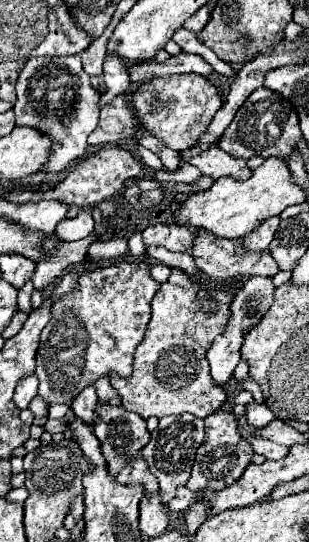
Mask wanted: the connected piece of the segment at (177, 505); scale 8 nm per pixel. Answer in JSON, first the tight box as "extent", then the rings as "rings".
{"extent":[166,487,196,513],"rings":[[[182,487],[182,489],[178,489],[176,497],[166,503],[166,507],[168,507],[168,511],[180,513],[180,511],[186,511],[190,507],[190,503],[194,503],[194,501],[196,501],[196,493],[186,489],[186,487]]]}

